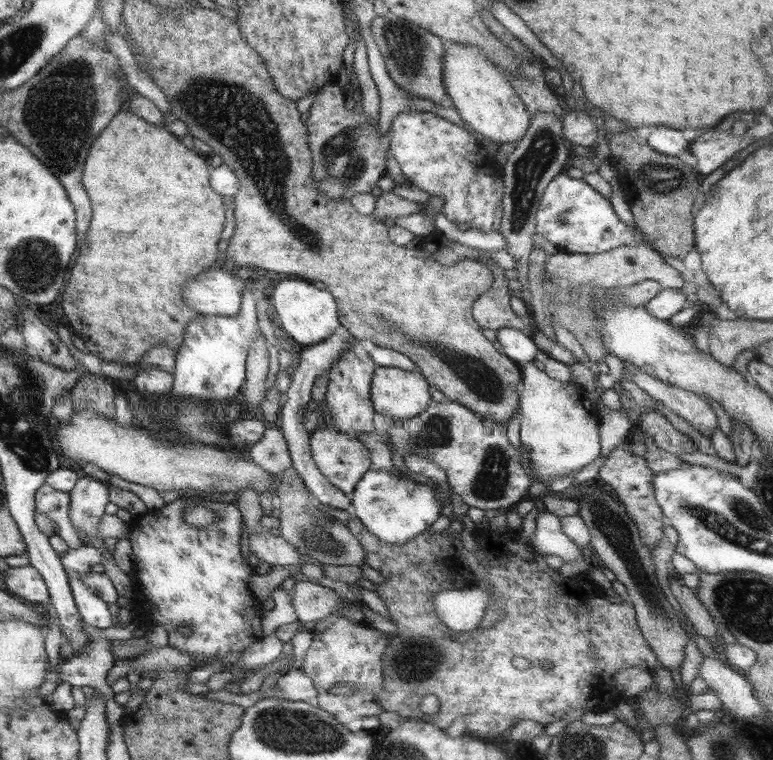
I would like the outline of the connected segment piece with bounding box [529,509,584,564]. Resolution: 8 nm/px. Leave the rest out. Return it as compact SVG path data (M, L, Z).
M536 509L535 523L535 531L529 541L539 550L539 553L558 555L564 564L579 559L584 560L582 548L562 532L561 517L547 510Z

